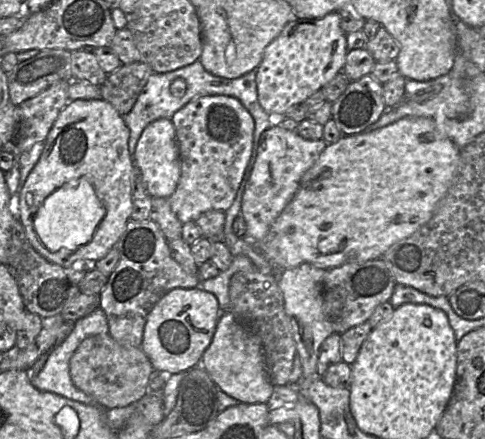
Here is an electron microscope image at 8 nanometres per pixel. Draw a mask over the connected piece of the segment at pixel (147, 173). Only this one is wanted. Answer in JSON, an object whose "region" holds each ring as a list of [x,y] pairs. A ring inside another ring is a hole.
{"region":[[[158,119],[144,129],[137,143],[133,161],[142,173],[146,193],[151,198],[168,199],[175,192],[180,179],[180,156],[172,120]]]}

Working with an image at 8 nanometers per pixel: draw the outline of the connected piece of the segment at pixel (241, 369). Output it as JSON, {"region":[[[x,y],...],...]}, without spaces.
{"region":[[[231,310],[221,313],[212,342],[200,364],[217,388],[239,403],[273,404],[275,386],[269,377],[260,340]]]}

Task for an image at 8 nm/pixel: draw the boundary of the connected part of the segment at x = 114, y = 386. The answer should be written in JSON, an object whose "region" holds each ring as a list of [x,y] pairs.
{"region":[[[109,334],[84,339],[70,359],[69,370],[75,387],[93,398],[103,409],[122,408],[140,400],[147,393],[154,371],[141,348],[121,346]]]}

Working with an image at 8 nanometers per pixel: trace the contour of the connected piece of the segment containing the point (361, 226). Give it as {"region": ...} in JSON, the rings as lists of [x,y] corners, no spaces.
{"region":[[[405,117],[385,127],[353,135],[342,135],[336,142],[327,144],[315,164],[302,176],[291,201],[271,226],[266,237],[253,243],[269,263],[280,269],[295,268],[310,263],[328,270],[351,262],[366,262],[380,258],[395,243],[415,233],[433,216],[438,202],[446,194],[458,166],[460,151],[455,143],[437,128],[434,120],[426,117]]]}

